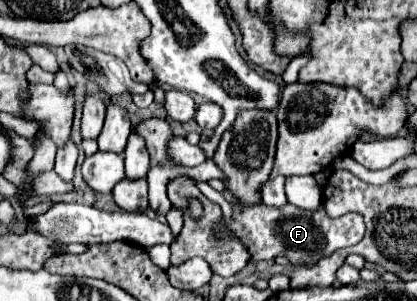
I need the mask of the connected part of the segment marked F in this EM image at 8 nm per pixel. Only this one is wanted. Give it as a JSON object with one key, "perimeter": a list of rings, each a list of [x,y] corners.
{"perimeter":[[[225,190],[225,198],[233,206],[233,220],[225,224],[247,246],[253,260],[271,260],[275,256],[287,256],[291,264],[311,266],[321,258],[329,256],[333,250],[357,244],[365,234],[363,218],[361,214],[355,214],[355,212],[349,212],[339,218],[329,218],[323,208],[317,212],[309,212],[291,204],[283,208],[261,204],[261,206],[249,206],[239,212],[235,208],[233,196],[227,190]]]}

